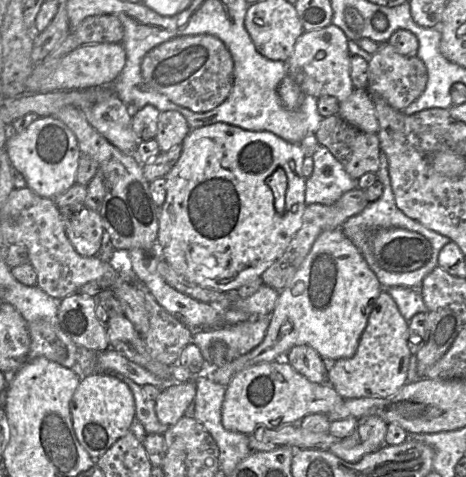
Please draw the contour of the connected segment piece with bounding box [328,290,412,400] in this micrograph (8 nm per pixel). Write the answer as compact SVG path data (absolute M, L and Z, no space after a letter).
M383 290L369 315L355 355L335 360L328 370L328 383L345 400L353 398L387 398L406 383L411 352L408 347L408 321L397 304Z

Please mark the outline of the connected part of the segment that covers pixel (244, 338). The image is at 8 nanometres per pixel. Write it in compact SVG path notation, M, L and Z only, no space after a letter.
M272 313L258 317L249 315L248 320L236 324L221 325L217 328L198 329L192 333L192 342L199 347L203 359L208 365L212 366L213 363L210 357L209 347L213 342L223 341L228 345L229 349L236 350L239 356L245 355L262 343L271 320Z

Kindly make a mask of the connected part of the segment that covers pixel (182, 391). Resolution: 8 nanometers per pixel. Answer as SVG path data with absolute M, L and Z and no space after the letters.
M195 380L175 383L161 391L155 401L155 412L159 422L169 428L183 416L190 403L195 399Z

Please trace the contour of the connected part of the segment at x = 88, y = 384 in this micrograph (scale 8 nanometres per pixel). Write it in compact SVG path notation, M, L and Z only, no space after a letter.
M110 373L82 377L71 402L70 413L76 437L93 460L98 460L116 441L130 431L135 401L128 385Z

